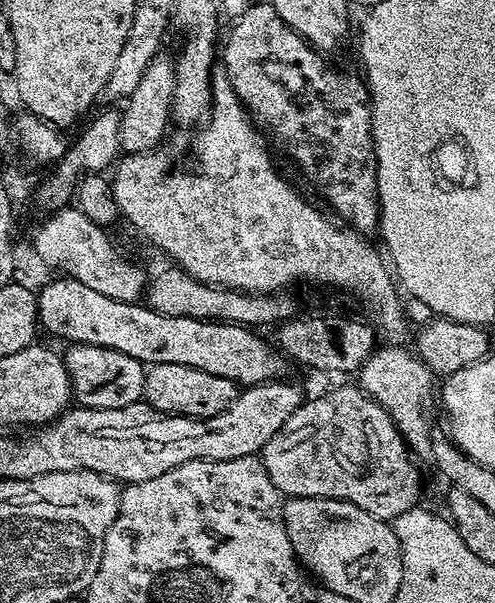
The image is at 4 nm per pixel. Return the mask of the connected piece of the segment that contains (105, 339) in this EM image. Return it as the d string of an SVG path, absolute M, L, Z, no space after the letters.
M58 276L55 282L47 284L43 290L37 291L38 295L38 321L43 331L47 330L50 334L55 334L58 338L67 338L67 343L73 344L75 342L87 342L93 346L103 346L104 348L112 348L116 352L124 352L124 356L132 356L136 360L140 360L143 364L184 364L192 368L200 368L206 372L212 372L216 376L224 376L228 380L238 383L239 387L245 388L248 386L258 386L262 382L276 382L279 380L286 380L291 377L290 368L292 362L277 346L266 342L261 338L257 329L249 326L240 326L233 322L220 322L217 320L207 320L205 318L185 318L184 316L168 316L161 314L155 310L151 310L149 305L139 304L138 302L121 302L120 300L112 300L112 296L104 296L104 292L96 292L96 288L87 288L84 284L80 284L76 278L67 278L65 276Z

